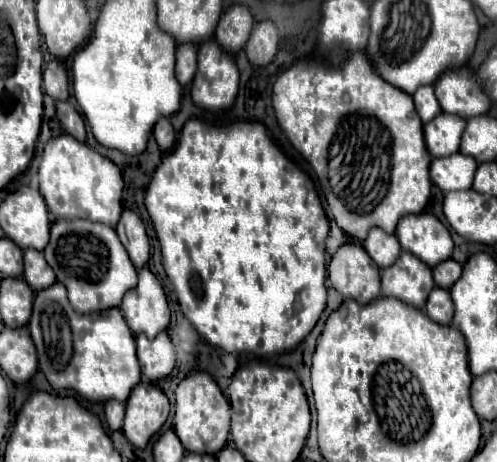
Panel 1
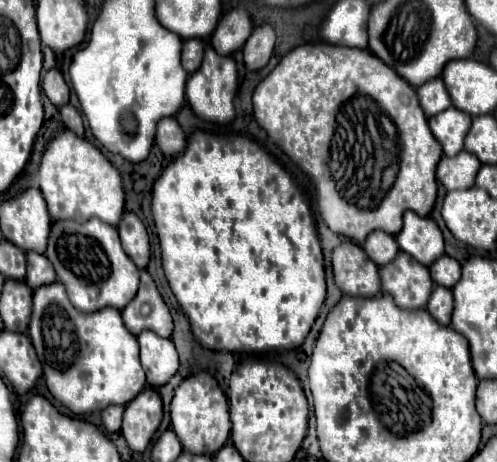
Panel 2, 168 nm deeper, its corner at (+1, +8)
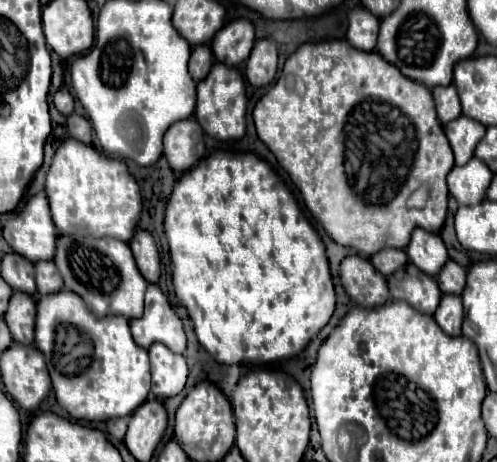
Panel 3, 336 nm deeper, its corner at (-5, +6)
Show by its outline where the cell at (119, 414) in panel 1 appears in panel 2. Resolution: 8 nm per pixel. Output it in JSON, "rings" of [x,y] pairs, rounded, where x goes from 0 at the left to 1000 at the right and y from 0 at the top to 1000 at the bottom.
{"rings":[[[217,879],[213,887],[205,887],[205,918],[213,926],[213,935],[241,935],[245,922],[245,896],[249,896],[249,879]]]}

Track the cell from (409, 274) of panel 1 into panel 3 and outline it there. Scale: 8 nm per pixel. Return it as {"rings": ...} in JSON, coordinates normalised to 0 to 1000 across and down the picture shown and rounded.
{"rings":[[[829,567],[781,602],[781,623],[793,649],[813,649],[849,680],[873,680],[889,641],[877,602],[849,593]]]}

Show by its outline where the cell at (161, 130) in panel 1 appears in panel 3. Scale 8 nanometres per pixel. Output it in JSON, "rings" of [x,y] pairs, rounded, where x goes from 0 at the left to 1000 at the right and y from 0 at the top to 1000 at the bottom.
{"rings":[[[386,255],[350,264],[330,290],[330,338],[350,372],[386,364],[410,338],[410,286]]]}

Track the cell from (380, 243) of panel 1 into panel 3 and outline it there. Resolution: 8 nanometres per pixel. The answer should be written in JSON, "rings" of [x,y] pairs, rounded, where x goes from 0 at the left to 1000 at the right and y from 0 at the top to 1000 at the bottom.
{"rings":[[[773,537],[765,545],[757,545],[744,567],[757,576],[757,584],[773,597],[785,597],[793,593],[793,584],[809,580],[817,567],[821,567],[821,554],[813,541],[801,541],[801,537]]]}

